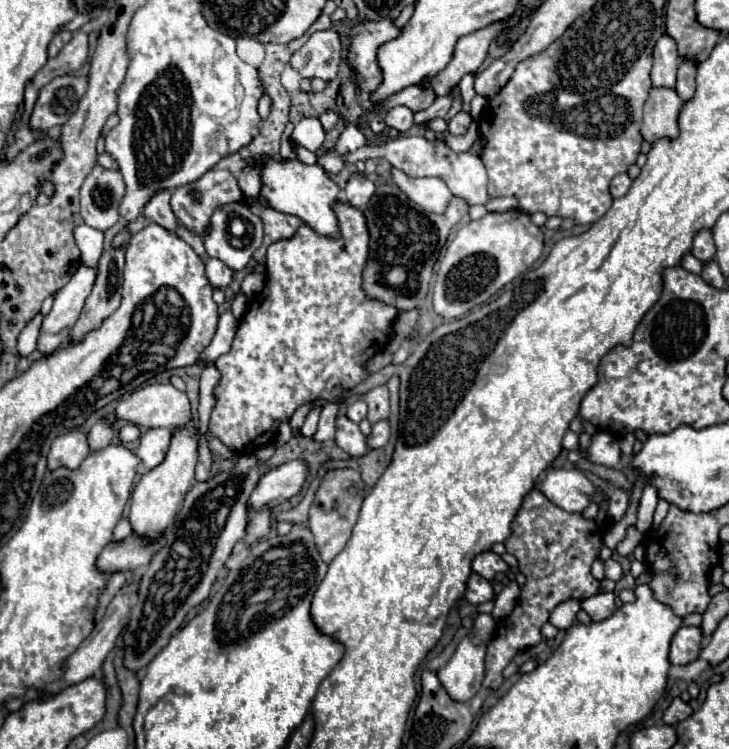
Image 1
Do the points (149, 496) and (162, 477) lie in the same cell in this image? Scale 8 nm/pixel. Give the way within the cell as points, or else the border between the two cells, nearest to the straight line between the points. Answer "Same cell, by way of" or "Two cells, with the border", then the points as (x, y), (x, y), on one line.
Same cell, by way of (167, 486)

